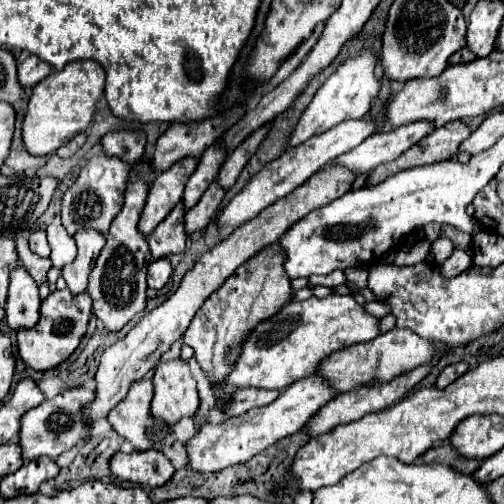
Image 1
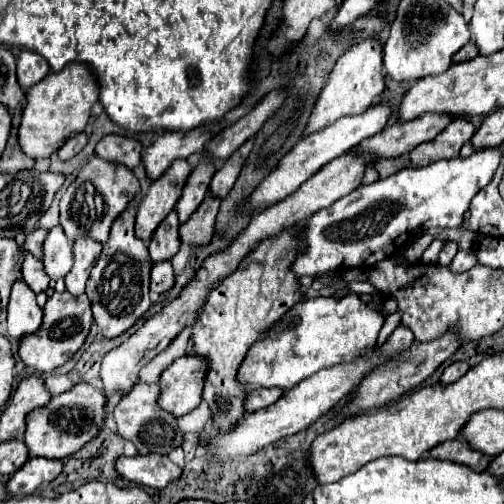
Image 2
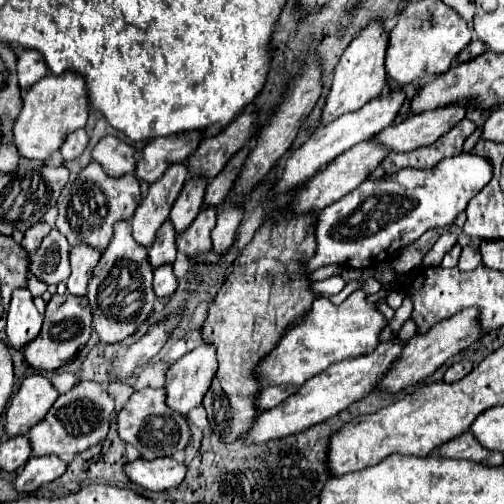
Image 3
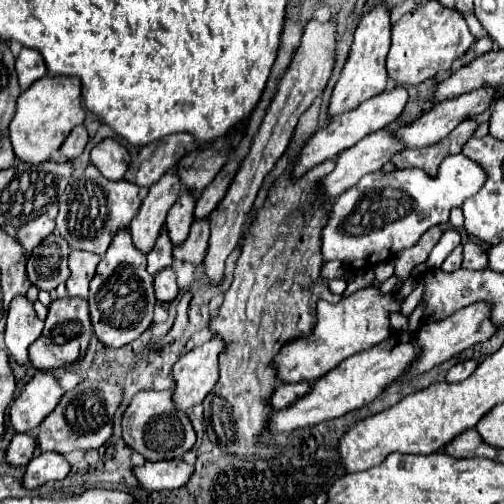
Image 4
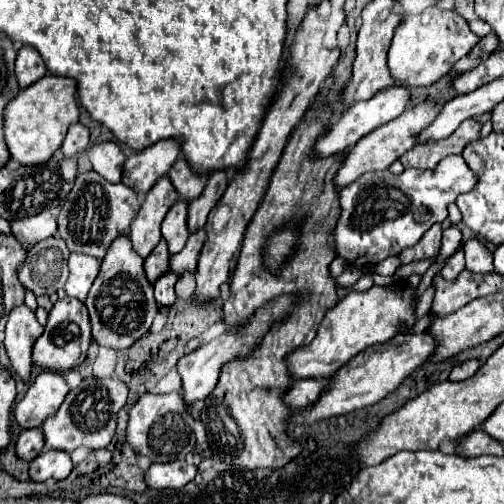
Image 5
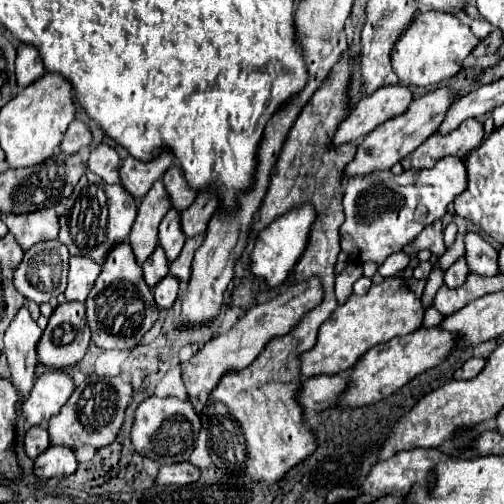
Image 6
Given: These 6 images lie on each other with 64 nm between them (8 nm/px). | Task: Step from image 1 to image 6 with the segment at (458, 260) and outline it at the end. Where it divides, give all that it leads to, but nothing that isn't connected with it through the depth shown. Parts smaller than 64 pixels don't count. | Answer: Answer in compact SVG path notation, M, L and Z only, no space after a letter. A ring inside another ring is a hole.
M468 232L464 240L466 240L466 262L470 272L482 276L496 276L500 272L498 250L476 232Z

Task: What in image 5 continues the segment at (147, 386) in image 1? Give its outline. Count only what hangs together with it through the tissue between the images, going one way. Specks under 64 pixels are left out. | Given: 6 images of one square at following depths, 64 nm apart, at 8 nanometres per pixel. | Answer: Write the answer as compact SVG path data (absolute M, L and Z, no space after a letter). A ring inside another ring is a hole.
M144 394L130 410L130 422L126 430L126 442L134 448L136 454L148 456L152 462L172 462L184 460L190 452L194 452L194 418L188 412L186 402L180 394Z

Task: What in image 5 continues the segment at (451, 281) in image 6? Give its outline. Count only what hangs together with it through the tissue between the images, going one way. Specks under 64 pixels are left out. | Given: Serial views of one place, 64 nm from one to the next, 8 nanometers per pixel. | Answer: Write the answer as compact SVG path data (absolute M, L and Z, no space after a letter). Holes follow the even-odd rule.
M456 250L452 256L450 256L450 260L446 262L446 266L442 268L442 276L446 278L446 280L456 280L456 276L460 274L464 270L464 252L462 250Z

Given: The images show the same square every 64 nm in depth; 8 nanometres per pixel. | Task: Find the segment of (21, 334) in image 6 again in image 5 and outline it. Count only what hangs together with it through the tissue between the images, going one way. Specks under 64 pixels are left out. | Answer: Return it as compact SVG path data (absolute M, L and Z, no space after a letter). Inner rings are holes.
M22 304L16 306L10 314L10 320L6 324L6 338L4 348L8 352L10 364L14 372L22 378L22 382L30 380L32 370L32 346L42 334L42 326L36 322L34 312Z

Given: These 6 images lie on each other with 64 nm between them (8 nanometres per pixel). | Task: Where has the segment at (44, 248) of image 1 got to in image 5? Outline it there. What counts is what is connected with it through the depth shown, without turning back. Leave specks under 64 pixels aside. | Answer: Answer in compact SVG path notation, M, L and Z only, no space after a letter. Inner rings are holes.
M44 210L40 212L40 216L30 216L28 220L12 220L10 228L20 246L28 250L40 240L56 234L56 218L48 210Z

